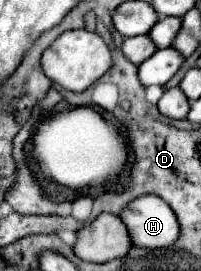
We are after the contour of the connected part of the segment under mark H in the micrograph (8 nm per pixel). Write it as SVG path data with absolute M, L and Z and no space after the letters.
M145 194L129 202L119 218L127 226L131 244L135 246L165 248L179 238L179 222L173 210L155 194Z

